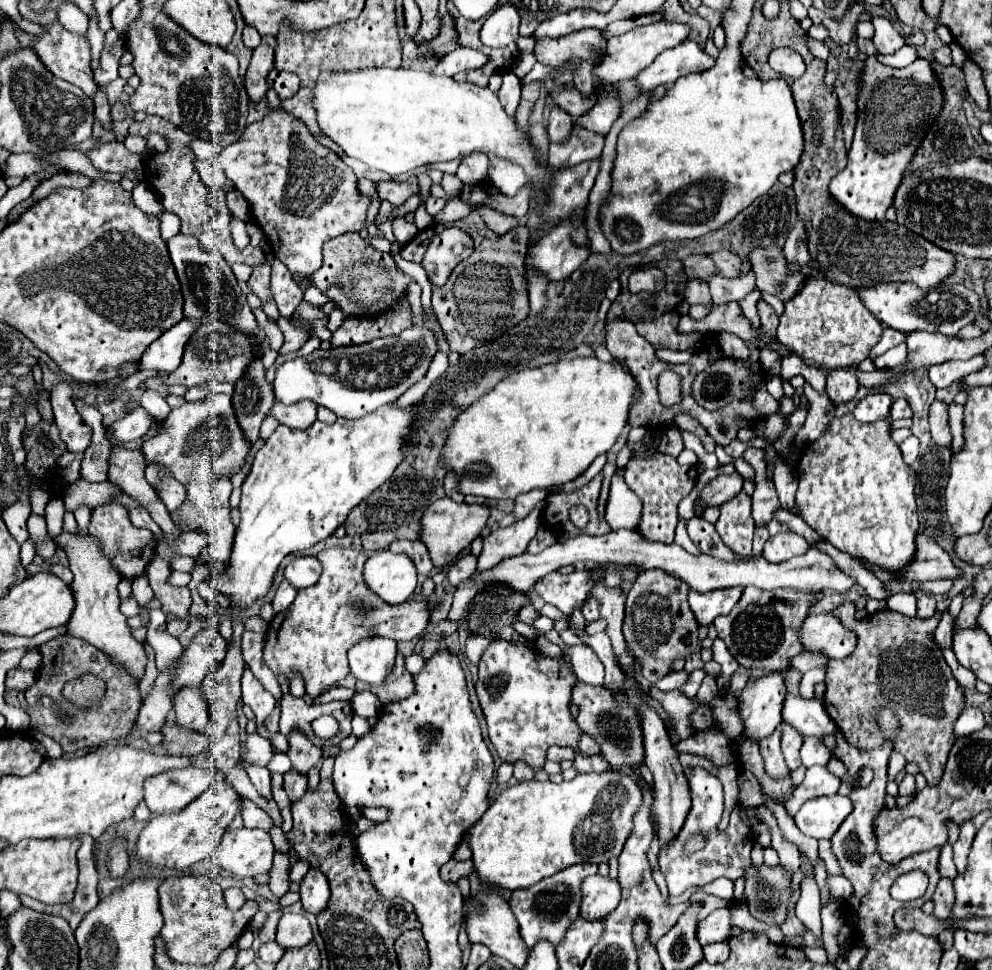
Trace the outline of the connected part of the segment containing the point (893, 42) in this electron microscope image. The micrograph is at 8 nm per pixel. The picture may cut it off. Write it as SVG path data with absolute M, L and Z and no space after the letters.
M875 17L873 25L875 25L873 43L875 43L875 47L881 55L891 55L891 53L899 51L905 45L905 39L895 31L895 27L891 25L889 19Z

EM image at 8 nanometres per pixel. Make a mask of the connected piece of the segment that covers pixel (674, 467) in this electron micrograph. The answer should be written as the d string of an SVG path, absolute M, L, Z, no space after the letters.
M653 451L649 457L635 457L627 463L625 481L643 501L643 519L639 525L639 533L651 541L671 543L677 525L677 505L695 487L697 467L681 467L675 457Z

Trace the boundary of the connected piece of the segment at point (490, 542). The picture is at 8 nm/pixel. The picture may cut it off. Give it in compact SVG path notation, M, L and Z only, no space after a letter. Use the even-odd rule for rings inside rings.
M545 499L529 513L527 519L515 521L511 527L497 529L483 541L483 551L477 563L477 569L489 569L491 565L497 565L503 557L517 555L527 549L529 541L535 537L539 527L539 513L545 507Z

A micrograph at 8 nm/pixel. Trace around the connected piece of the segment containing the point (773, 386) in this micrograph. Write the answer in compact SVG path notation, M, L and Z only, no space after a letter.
M773 376L767 380L767 390L768 392L779 401L780 398L784 395L782 380L777 376Z

